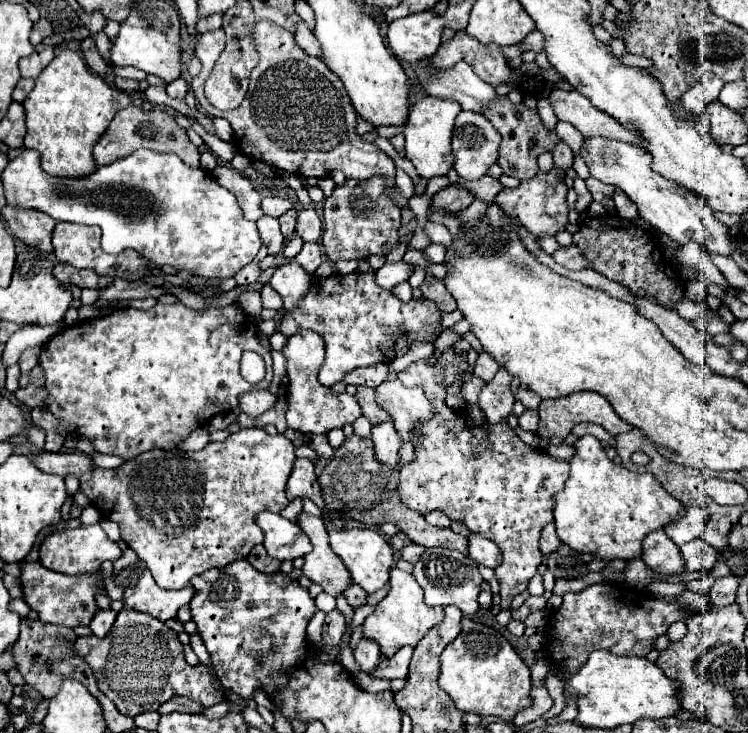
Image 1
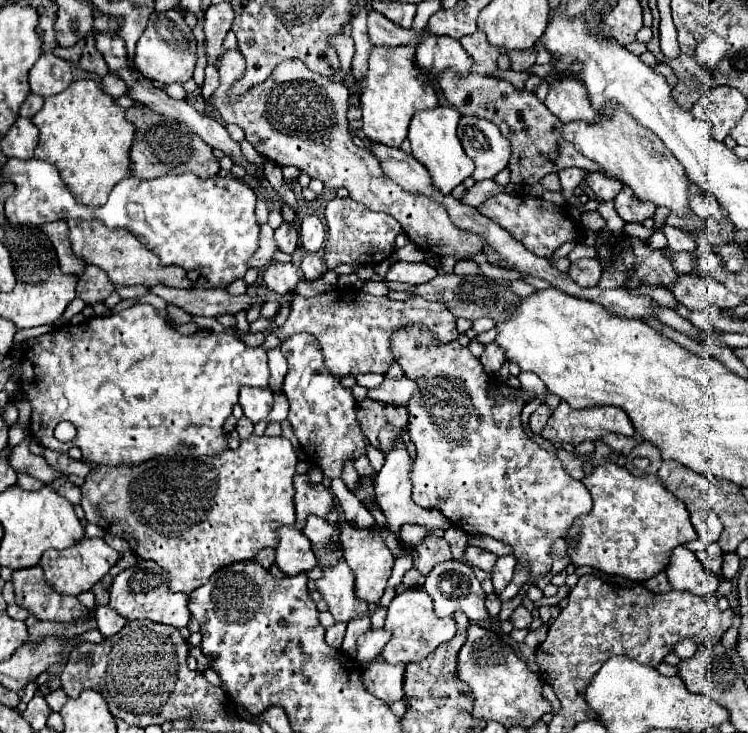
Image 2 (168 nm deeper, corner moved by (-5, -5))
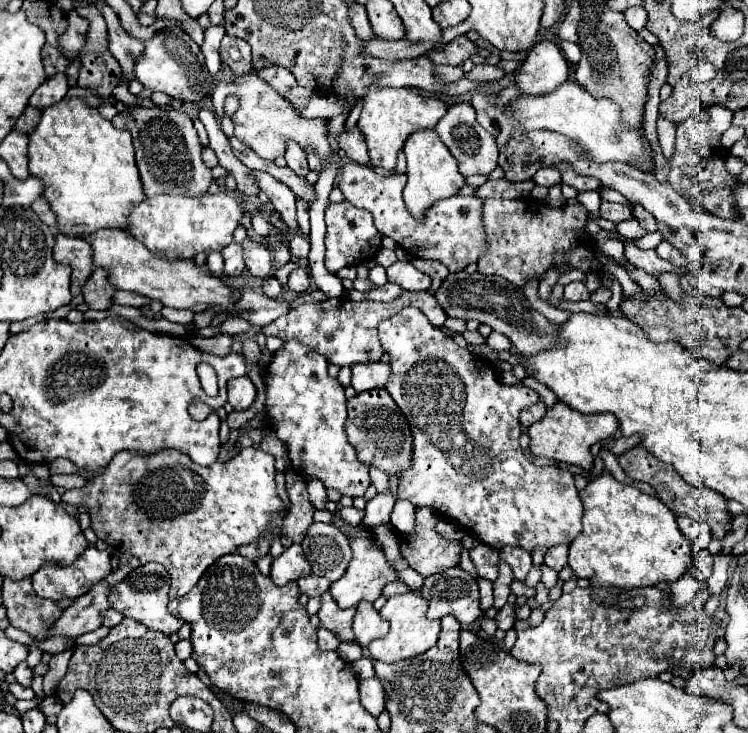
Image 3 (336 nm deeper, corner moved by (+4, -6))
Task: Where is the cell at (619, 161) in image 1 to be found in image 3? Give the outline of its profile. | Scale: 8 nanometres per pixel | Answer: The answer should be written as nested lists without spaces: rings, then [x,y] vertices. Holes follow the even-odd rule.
[[[564,81],[560,89],[554,89],[552,93],[546,93],[544,97],[528,97],[520,95],[514,101],[510,101],[512,115],[524,125],[524,129],[544,129],[554,131],[560,135],[570,137],[576,145],[584,149],[588,157],[594,161],[622,161],[628,163],[632,159],[642,161],[644,149],[642,139],[636,131],[628,131],[620,125],[620,109],[610,99],[594,99],[586,89],[582,89],[574,81]]]

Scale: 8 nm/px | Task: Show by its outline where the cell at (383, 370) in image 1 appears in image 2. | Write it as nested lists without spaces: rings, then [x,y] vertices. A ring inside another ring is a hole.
[[[361,374],[357,376],[357,384],[371,390],[371,388],[379,388],[383,384],[385,376],[379,376],[379,374]]]

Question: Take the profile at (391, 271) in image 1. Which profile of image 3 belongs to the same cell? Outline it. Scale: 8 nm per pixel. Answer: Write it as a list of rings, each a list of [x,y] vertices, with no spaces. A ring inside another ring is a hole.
[[[396,261],[388,271],[388,281],[400,285],[406,291],[428,291],[432,279],[418,271],[410,261]]]

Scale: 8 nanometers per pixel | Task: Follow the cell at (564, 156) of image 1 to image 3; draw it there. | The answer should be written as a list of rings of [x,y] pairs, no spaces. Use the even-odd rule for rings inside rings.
[[[540,167],[532,179],[534,179],[536,185],[552,187],[552,185],[560,183],[560,173],[558,173],[556,167]]]

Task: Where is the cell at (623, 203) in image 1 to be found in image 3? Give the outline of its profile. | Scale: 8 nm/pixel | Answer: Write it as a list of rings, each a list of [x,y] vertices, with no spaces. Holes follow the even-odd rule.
[[[608,201],[600,203],[600,217],[604,217],[604,219],[620,223],[620,221],[626,221],[630,215],[632,215],[632,207],[628,207],[628,205],[608,203]]]

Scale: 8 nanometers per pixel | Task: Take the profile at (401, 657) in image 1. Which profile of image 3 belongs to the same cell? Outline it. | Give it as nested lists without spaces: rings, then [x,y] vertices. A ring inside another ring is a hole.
[[[376,677],[360,681],[360,697],[364,709],[372,713],[372,717],[378,717],[384,711],[384,687]]]

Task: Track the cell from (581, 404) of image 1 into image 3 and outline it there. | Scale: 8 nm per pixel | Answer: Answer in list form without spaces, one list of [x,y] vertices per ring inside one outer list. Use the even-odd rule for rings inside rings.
[[[558,401],[554,407],[546,411],[546,417],[534,425],[528,427],[530,437],[530,451],[538,457],[548,457],[554,461],[564,461],[570,465],[578,465],[582,469],[592,469],[594,457],[590,453],[590,447],[602,439],[612,437],[618,431],[618,419],[612,413],[600,413],[600,415],[580,415],[566,403]]]

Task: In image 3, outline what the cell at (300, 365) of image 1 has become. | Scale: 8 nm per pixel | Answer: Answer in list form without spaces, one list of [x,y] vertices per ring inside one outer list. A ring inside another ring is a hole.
[[[286,341],[284,347],[272,355],[272,361],[262,371],[264,385],[266,385],[266,417],[268,427],[276,433],[276,437],[288,447],[288,457],[294,471],[304,473],[306,477],[320,479],[326,489],[336,489],[340,495],[362,497],[370,485],[368,465],[358,461],[354,447],[348,443],[346,437],[346,397],[344,387],[328,375],[326,359],[306,345],[298,341]]]

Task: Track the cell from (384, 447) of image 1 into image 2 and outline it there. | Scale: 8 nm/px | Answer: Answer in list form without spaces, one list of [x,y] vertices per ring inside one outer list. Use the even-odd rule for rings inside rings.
[[[399,438],[393,446],[393,450],[389,450],[389,454],[385,454],[385,464],[383,468],[377,472],[375,476],[375,494],[377,494],[377,502],[379,502],[379,508],[383,510],[387,522],[389,522],[389,530],[391,532],[399,532],[399,528],[403,524],[419,524],[423,528],[441,528],[441,530],[447,530],[451,524],[449,520],[445,520],[445,516],[441,516],[441,512],[437,510],[425,510],[425,508],[419,508],[413,500],[411,500],[411,468],[413,468],[413,460],[407,452],[407,446],[405,442]]]

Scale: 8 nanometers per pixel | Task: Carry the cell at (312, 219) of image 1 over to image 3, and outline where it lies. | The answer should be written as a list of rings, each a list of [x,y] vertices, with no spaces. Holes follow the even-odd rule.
[[[294,235],[292,241],[290,241],[290,253],[296,257],[296,259],[304,259],[308,257],[308,251],[310,251],[310,239],[308,235]]]

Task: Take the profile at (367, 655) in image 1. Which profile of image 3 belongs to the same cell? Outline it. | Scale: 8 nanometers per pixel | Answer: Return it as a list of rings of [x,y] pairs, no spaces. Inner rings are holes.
[[[362,601],[354,615],[354,633],[362,647],[366,647],[372,639],[384,637],[388,633],[388,621],[380,617],[380,613],[372,607],[372,603]]]

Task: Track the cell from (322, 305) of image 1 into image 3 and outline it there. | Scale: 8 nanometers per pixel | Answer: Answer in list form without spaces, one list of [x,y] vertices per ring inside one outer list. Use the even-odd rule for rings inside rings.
[[[404,291],[398,299],[390,301],[390,303],[374,303],[374,301],[350,301],[350,299],[326,299],[320,303],[302,303],[298,307],[294,307],[286,317],[280,317],[276,321],[272,321],[270,325],[262,327],[262,331],[270,337],[276,335],[280,339],[294,339],[300,341],[302,345],[314,347],[320,355],[324,355],[330,363],[344,367],[344,365],[354,365],[354,363],[366,363],[366,361],[380,361],[384,349],[378,341],[376,335],[376,327],[382,319],[392,317],[394,313],[398,313],[400,309],[414,305],[418,307],[428,321],[434,327],[442,327],[446,321],[446,313],[444,309],[440,309],[436,297],[432,297],[430,291]]]

